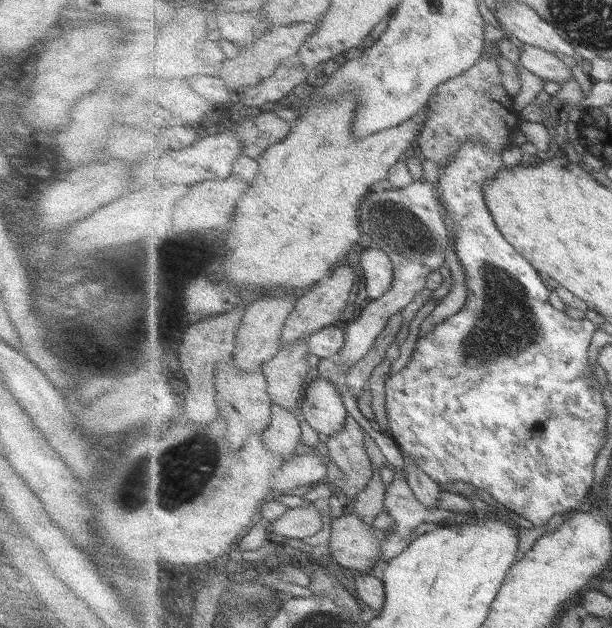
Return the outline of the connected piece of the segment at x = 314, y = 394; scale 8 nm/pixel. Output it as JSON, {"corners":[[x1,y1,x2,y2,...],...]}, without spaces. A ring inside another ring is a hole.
{"corners":[[318,376,311,382,305,389,301,407,306,422,322,439,345,429,347,410,341,392,329,380]]}

